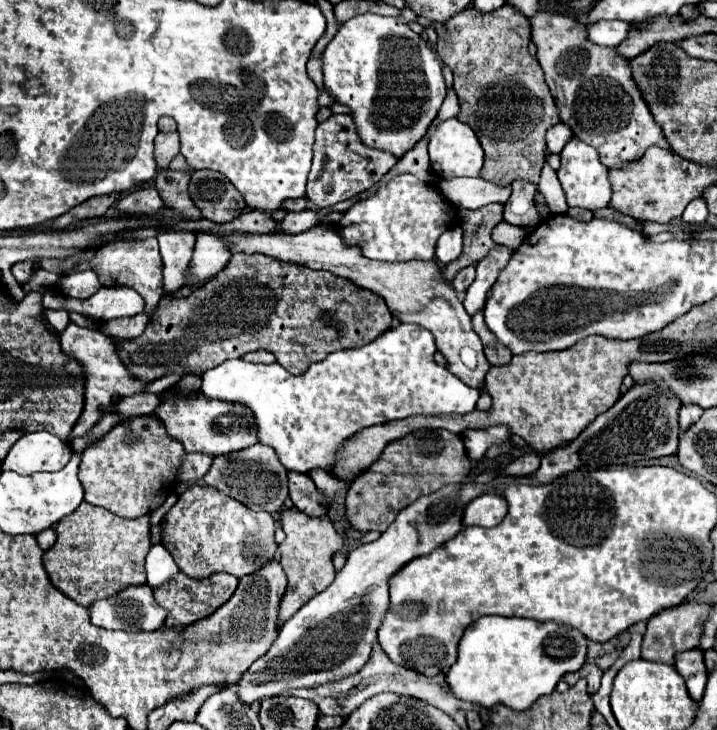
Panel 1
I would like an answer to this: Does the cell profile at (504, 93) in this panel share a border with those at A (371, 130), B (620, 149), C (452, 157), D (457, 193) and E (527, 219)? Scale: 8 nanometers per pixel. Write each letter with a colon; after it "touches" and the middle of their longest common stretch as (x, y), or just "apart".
A: touches (438, 56)
B: touches (548, 88)
C: touches (477, 139)
D: touches (494, 183)
E: touches (524, 179)

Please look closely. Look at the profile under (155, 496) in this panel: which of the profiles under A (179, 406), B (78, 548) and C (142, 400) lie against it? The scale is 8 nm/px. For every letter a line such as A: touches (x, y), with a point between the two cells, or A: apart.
A: touches (169, 435)
B: touches (113, 512)
C: touches (142, 415)

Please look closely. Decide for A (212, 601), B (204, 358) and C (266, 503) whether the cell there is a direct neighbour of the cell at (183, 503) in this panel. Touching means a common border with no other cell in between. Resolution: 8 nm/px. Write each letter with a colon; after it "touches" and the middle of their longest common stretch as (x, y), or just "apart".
A: touches (209, 576)
B: apart
C: touches (235, 499)

